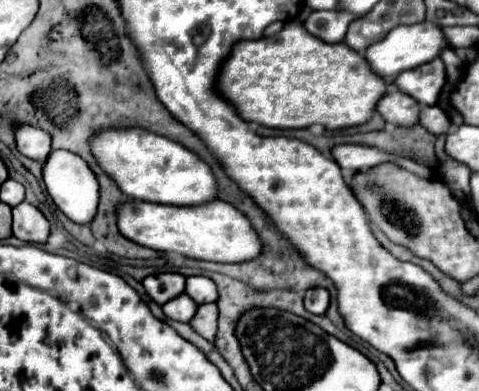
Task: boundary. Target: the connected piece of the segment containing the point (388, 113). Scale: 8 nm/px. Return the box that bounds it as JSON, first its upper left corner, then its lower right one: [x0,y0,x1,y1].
[377,89,421,127]

